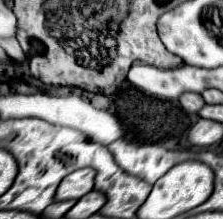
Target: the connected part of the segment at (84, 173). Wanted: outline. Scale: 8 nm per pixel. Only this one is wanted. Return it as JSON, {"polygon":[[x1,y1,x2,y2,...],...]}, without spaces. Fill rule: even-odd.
{"polygon":[[80,168,72,174,68,174,62,184,56,190,56,202,62,200,80,200,84,194,88,194,94,188,94,176,96,172,92,168]]}

